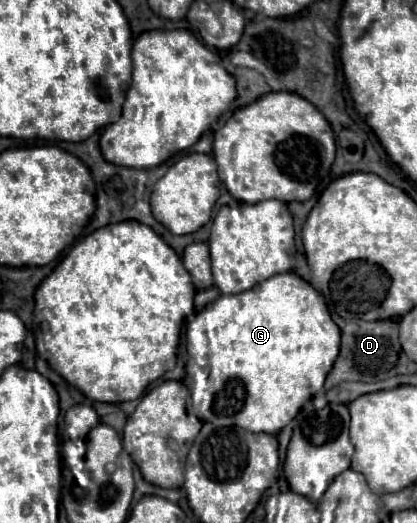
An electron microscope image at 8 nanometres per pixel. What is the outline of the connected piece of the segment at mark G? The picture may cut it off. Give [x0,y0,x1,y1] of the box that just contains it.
[184,273,340,435]

